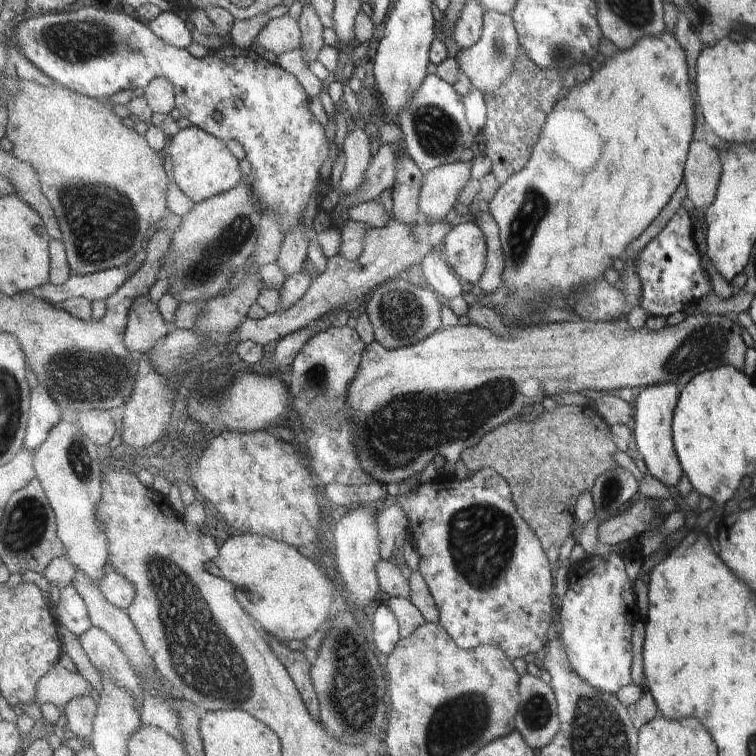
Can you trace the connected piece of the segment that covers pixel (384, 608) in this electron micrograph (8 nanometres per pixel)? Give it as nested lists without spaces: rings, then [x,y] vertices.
[[[387,604],[380,605],[377,612],[373,613],[373,624],[371,624],[371,638],[373,638],[373,644],[376,646],[377,650],[381,653],[381,658],[383,656],[389,656],[393,654],[398,642],[402,639],[400,635],[400,624],[397,620],[397,616],[393,614],[391,608]]]

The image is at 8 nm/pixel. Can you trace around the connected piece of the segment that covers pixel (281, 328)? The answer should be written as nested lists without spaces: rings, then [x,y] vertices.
[[[392,218],[383,227],[373,227],[365,236],[365,250],[362,257],[355,261],[347,260],[345,256],[337,255],[327,260],[326,270],[313,279],[307,294],[291,306],[287,312],[267,315],[264,319],[245,318],[237,328],[234,336],[238,341],[255,341],[260,345],[271,344],[281,340],[284,336],[299,332],[315,321],[319,321],[329,312],[343,308],[347,302],[369,294],[379,285],[391,279],[397,279],[398,274],[407,272],[411,266],[422,263],[431,252],[439,250],[444,244],[447,234],[457,223],[453,218],[438,223],[427,223],[425,220],[415,224],[403,224]]]

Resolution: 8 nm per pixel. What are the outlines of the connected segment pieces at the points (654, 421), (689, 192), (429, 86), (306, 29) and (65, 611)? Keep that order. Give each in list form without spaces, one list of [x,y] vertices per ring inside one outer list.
[[[673,382],[649,384],[640,388],[633,406],[632,436],[636,442],[636,456],[643,460],[647,472],[665,486],[675,486],[683,475],[675,456],[670,429],[678,392],[679,387]]]
[[[691,141],[682,170],[686,197],[694,208],[706,207],[713,202],[721,164],[717,150],[705,141]]]
[[[436,73],[427,75],[411,106],[403,110],[399,123],[407,152],[424,173],[441,168],[444,164],[461,162],[461,156],[465,154],[465,150],[472,149],[476,139],[469,126],[463,96],[457,94],[453,85]]]
[[[313,5],[302,7],[299,24],[302,32],[302,44],[300,49],[303,50],[303,58],[307,64],[317,62],[317,54],[319,50],[325,46],[323,40],[323,30],[325,26],[321,22],[321,18],[317,16]]]
[[[73,585],[60,590],[59,618],[61,624],[69,629],[73,634],[80,637],[93,628],[90,611],[87,603]]]

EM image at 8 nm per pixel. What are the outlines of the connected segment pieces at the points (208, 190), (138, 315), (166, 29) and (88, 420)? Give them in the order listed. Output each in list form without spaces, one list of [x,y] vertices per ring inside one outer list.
[[[192,124],[189,128],[181,129],[173,137],[167,153],[172,159],[174,181],[194,203],[229,192],[237,188],[243,180],[239,160],[229,150],[226,141],[209,134],[202,127]]]
[[[141,296],[130,308],[126,346],[137,357],[151,354],[172,328],[163,320],[157,304],[154,304],[149,296]]]
[[[163,11],[154,21],[148,23],[152,31],[159,35],[159,38],[165,42],[171,43],[171,46],[188,50],[193,44],[192,31],[187,28],[185,20],[181,16],[177,16],[175,12]]]
[[[90,410],[81,412],[81,426],[83,434],[91,438],[100,448],[107,448],[107,444],[117,434],[117,424],[113,426],[113,413],[110,411]]]

